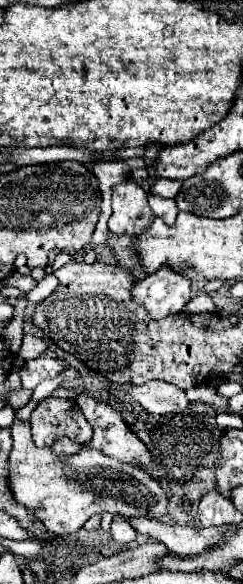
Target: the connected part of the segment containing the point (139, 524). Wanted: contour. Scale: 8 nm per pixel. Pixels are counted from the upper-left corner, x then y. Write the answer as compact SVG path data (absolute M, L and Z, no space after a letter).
M130 518L130 526L156 542L162 542L170 552L188 556L194 552L202 552L202 548L210 548L218 536L222 536L222 528L186 528L186 526L168 526L160 520L150 518Z

